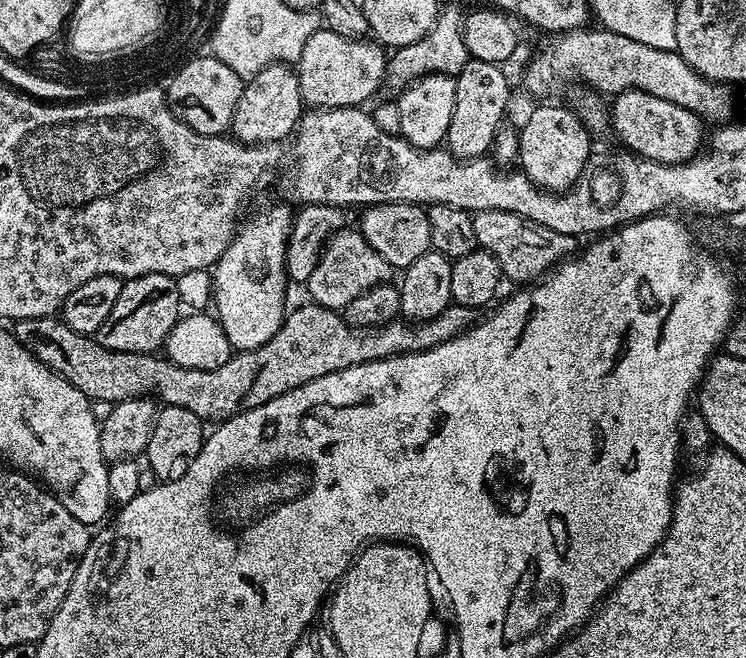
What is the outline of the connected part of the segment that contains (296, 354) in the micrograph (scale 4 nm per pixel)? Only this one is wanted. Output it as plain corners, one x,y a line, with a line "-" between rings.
305,302
301,308
296,308
293,312
291,309
285,315
278,334
274,334
270,342
249,352
236,352
229,360
222,362
218,370
190,370
186,366
178,366
163,355
151,352
111,352
91,335
80,335
70,330
70,326
66,326
63,319
56,316
17,320
11,325
10,331
23,348
30,350
34,358
38,358
38,362
66,378
70,386
82,390
82,394
91,401
101,400
114,405
127,400
155,398
161,405
182,406
182,410
198,414
198,418
205,422
219,422
229,420
239,412
254,410
254,406
270,402
270,398
278,398
314,378
322,378
331,372
346,370
355,364
385,360
388,356
402,356
405,352
425,352
434,346
442,346
442,342
450,342
456,336
461,336
477,323
477,320
477,309
451,303
446,310
442,310
442,314
434,314
434,318
429,320
413,322
397,318
389,324
379,324
373,328
354,328
337,309

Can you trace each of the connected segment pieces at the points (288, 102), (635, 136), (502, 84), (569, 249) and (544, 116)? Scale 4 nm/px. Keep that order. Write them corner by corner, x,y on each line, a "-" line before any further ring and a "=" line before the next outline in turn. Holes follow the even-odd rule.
287,63
271,64
245,83
242,98
232,119
231,135
241,144
274,144
284,142
296,131
306,105
300,89
300,78
295,67
-
288,136
288,138
287,138
=
630,90
621,92
615,97
616,101
610,104
610,128
621,140
627,151
636,153
637,156
645,156
647,160
653,160
659,164
681,164
687,160
693,160
696,153
701,151
706,140
705,125
699,116
682,106
674,106
674,102
666,102
666,98
654,98
654,94
646,94
642,90
=
470,58
454,77
454,118
450,118
446,148
459,160
477,160
493,151
500,123
508,112
508,76
504,71
499,64
=
510,210
474,212
472,222
477,245
498,258
504,280
513,280
516,286
527,286
541,279
545,273
555,269
557,264
569,259
577,251
577,237
558,234
558,230
550,230
547,226
538,226
538,222
522,218
522,214
510,214
=
544,102
541,108
536,108
524,120
524,125
518,128
518,157
519,171
525,172
530,178
530,182
534,182
539,188
545,192
561,193
567,192
571,188
577,178
582,174
582,170
586,166
588,157
594,151
592,145
593,137
589,130
581,120
578,119
571,107
564,106
559,108
558,105
552,104
556,102

